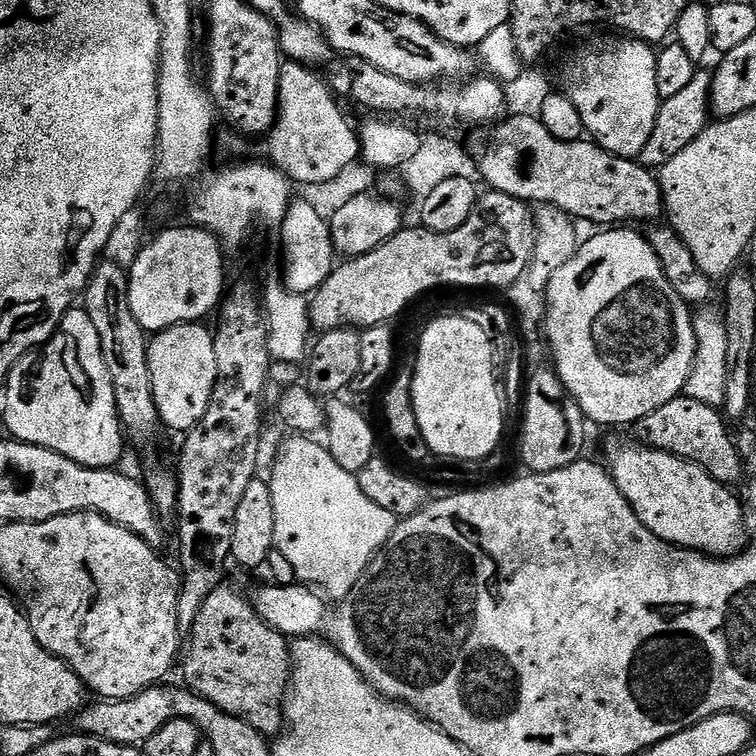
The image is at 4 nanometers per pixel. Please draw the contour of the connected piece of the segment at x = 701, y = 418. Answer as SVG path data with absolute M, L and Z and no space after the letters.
M683 394L666 402L666 406L658 406L654 414L638 422L639 439L646 442L649 448L657 448L683 460L694 462L708 471L719 484L736 486L745 475L746 460L740 456L733 433L728 433L727 426L729 427L720 408L711 408L706 406L706 402L698 402Z

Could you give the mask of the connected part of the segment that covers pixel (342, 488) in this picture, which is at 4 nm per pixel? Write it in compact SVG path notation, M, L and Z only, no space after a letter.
M299 434L287 438L289 440L281 446L280 457L270 475L274 498L275 551L281 552L285 562L296 571L297 581L317 589L325 588L320 590L329 597L347 598L357 591L369 562L394 534L398 517L390 514L390 510L382 510L382 506L370 502L370 498L362 494L362 486L358 486L355 475L338 466L323 443L315 444L315 439Z

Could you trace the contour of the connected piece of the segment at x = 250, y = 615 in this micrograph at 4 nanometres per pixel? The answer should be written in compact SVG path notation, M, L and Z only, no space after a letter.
M227 586L215 588L209 594L192 624L190 635L192 649L188 657L187 652L183 657L183 683L226 714L246 721L261 736L279 737L282 709L294 667L286 637L262 622L247 595Z

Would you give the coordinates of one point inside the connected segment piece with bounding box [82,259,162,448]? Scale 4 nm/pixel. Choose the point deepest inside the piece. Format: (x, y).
(125, 344)

